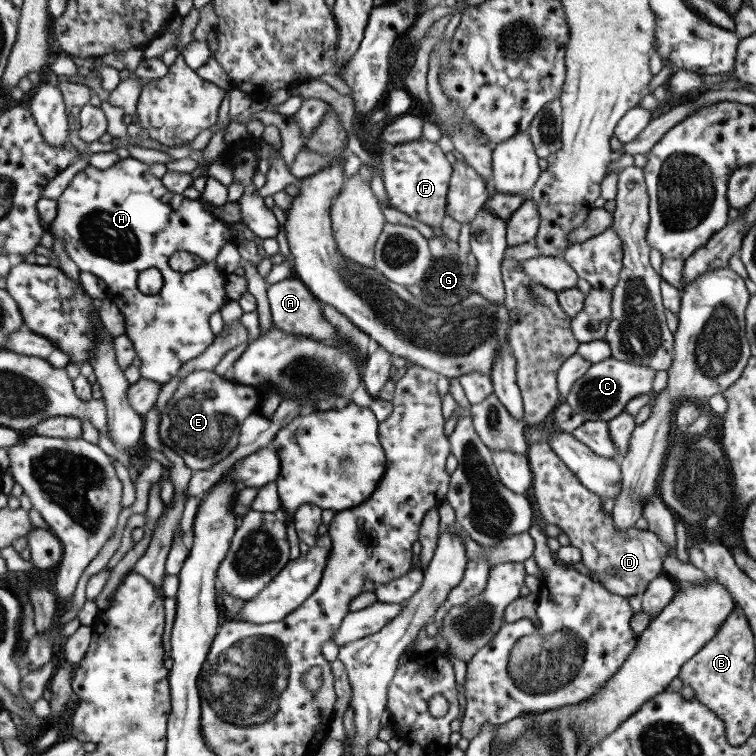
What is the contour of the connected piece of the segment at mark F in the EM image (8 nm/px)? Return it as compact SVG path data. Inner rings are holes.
M422 138L421 140L415 140L415 142L389 146L383 152L374 155L379 156L380 177L390 206L426 225L429 224L440 228L441 219L446 213L446 192L452 166L445 159L445 154L439 146Z

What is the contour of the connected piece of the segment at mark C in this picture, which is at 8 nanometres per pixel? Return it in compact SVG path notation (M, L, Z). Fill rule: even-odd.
M609 356L601 362L590 364L585 374L573 382L563 402L572 408L573 413L580 414L585 421L605 422L621 413L627 401L634 396L641 393L651 395L651 381L656 371L648 366L627 364Z

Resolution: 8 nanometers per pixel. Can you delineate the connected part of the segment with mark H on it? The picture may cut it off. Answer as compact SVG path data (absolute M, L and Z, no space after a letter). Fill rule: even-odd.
M131 157L125 158L125 160L119 160L116 164L109 166L109 168L106 168L105 170L97 170L94 166L85 165L83 170L77 172L77 174L75 174L75 176L67 183L67 186L59 195L59 198L56 198L56 215L51 221L50 226L47 228L47 231L49 231L53 238L62 240L68 257L77 265L80 272L90 272L105 283L106 294L110 296L110 301L117 306L119 312L123 316L124 335L131 341L135 354L139 357L140 365L138 368L140 378L163 384L167 383L183 364L198 357L214 339L214 335L209 329L207 319L213 312L217 312L217 310L219 310L227 301L224 290L226 274L216 267L215 258L217 254L219 254L219 250L221 250L222 246L225 246L228 242L233 242L233 235L231 235L231 232L229 231L230 225L225 223L225 221L214 217L210 211L203 207L198 199L187 199L183 197L181 193L171 192L160 182L160 178L155 178L149 173L147 164L143 164L143 162L134 160ZM175 250L187 250L187 252L193 252L195 256L199 256L202 260L201 264L199 264L199 268L184 272L183 274L181 274L181 272L173 272L173 270L167 266L167 260L169 260L169 256L171 256ZM146 268L154 268L161 273L161 290L155 295L145 295L137 289L137 275Z

